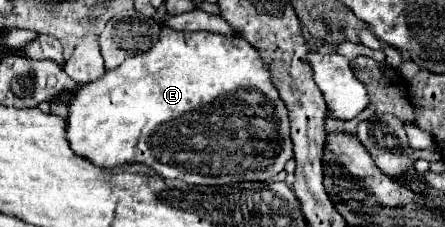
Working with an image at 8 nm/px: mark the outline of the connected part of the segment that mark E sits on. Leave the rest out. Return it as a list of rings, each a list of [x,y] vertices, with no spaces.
[[[162,27],[158,43],[140,55],[128,57],[124,65],[106,71],[104,77],[82,85],[70,105],[66,115],[66,139],[72,147],[72,151],[88,161],[92,161],[96,167],[116,167],[124,163],[144,163],[164,179],[180,179],[188,185],[228,185],[228,183],[242,183],[242,181],[270,181],[274,175],[278,175],[286,161],[292,159],[292,139],[290,139],[290,121],[288,121],[288,109],[284,109],[284,101],[276,97],[276,89],[272,89],[272,81],[268,81],[268,73],[264,73],[264,65],[260,65],[260,57],[256,57],[256,49],[248,45],[242,37],[224,37],[218,33],[182,33],[174,31],[170,27]]]

